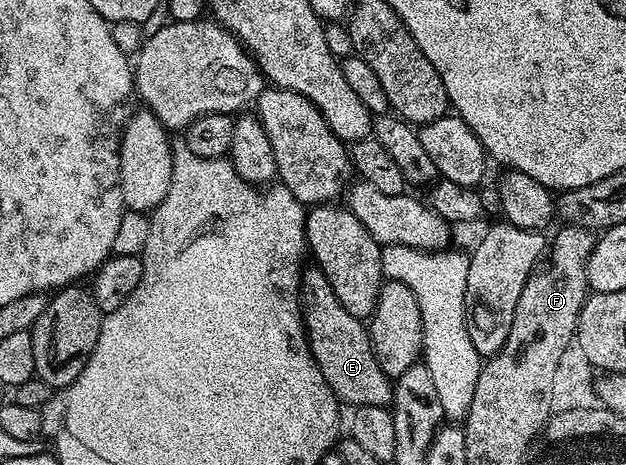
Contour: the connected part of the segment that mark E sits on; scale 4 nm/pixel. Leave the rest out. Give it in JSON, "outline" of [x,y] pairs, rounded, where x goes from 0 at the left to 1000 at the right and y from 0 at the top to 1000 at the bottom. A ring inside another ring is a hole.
{"outline":[[[495,574],[486,581],[478,645],[481,688],[487,692],[497,763],[503,781],[510,781],[510,798],[516,798],[516,815],[522,815],[540,865],[553,873],[558,869],[558,875],[620,873],[628,858],[625,813],[615,804],[612,789],[605,789],[599,772],[585,692],[561,677],[561,669],[554,669],[554,660],[542,652],[542,634],[529,626],[529,609],[522,609],[513,578]]]}

